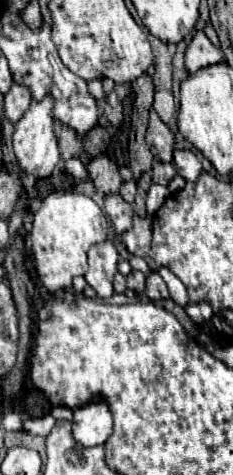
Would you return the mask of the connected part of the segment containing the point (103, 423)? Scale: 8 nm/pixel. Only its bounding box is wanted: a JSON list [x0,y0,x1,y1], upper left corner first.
[73,403,113,447]

